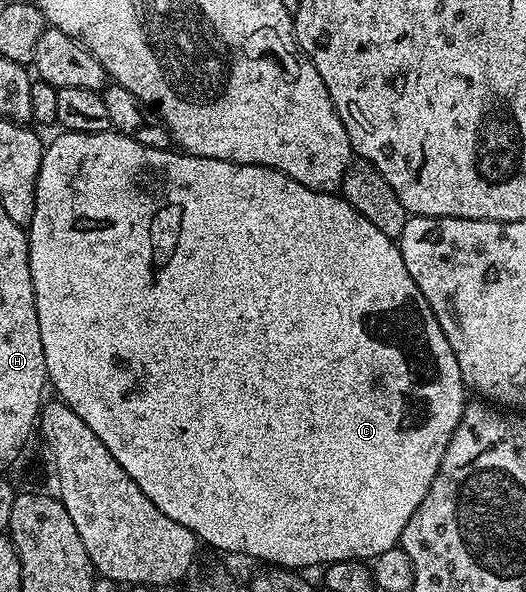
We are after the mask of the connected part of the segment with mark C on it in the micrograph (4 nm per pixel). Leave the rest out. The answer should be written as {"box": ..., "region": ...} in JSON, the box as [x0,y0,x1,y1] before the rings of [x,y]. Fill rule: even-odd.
{"box":[27,131,467,571],"region":[[[61,131],[61,132],[58,132],[58,134],[59,134],[59,135],[58,135],[58,137],[57,137],[57,138],[55,138],[55,139],[54,139],[54,141],[53,141],[53,142],[51,142],[51,143],[50,143],[50,145],[49,145],[49,142],[48,142],[48,144],[46,144],[46,145],[45,145],[45,146],[44,146],[44,149],[43,149],[43,152],[42,152],[42,155],[41,155],[41,166],[40,166],[40,167],[39,167],[39,179],[38,179],[38,180],[37,180],[37,190],[36,190],[36,191],[35,191],[35,215],[34,215],[34,216],[33,216],[33,223],[32,223],[32,225],[30,225],[30,226],[28,226],[28,229],[27,229],[27,236],[28,236],[28,238],[29,238],[29,262],[30,262],[30,263],[31,263],[31,283],[32,283],[32,284],[33,284],[33,286],[34,286],[34,287],[35,287],[35,307],[36,307],[36,308],[37,308],[37,314],[38,314],[38,315],[39,315],[39,335],[43,335],[43,355],[44,355],[44,356],[45,356],[45,358],[46,358],[46,359],[47,359],[47,371],[48,371],[48,372],[49,372],[49,385],[50,385],[50,386],[51,386],[51,389],[52,389],[52,392],[53,392],[53,389],[54,389],[54,391],[55,391],[55,392],[57,392],[57,393],[54,393],[54,394],[56,394],[56,396],[57,396],[57,397],[58,397],[58,398],[60,398],[60,400],[62,400],[62,401],[64,401],[64,403],[65,403],[65,405],[66,405],[66,406],[67,406],[67,407],[71,407],[71,411],[75,411],[75,415],[79,415],[79,419],[83,419],[83,423],[87,423],[87,427],[91,427],[91,431],[95,431],[95,435],[99,435],[99,439],[103,439],[103,447],[107,447],[107,451],[111,451],[111,455],[112,455],[112,456],[113,456],[113,458],[114,458],[114,459],[115,459],[115,463],[119,463],[119,467],[123,467],[123,471],[127,471],[127,475],[131,475],[131,479],[135,479],[135,483],[136,483],[136,484],[137,484],[137,486],[138,486],[138,487],[139,487],[139,491],[143,491],[143,495],[147,495],[147,499],[151,499],[151,503],[155,503],[155,507],[159,507],[159,511],[163,511],[163,515],[167,515],[167,519],[175,519],[175,523],[183,523],[183,527],[187,527],[187,528],[188,528],[188,529],[190,529],[190,531],[192,531],[192,532],[193,532],[193,533],[194,533],[194,534],[195,534],[195,535],[196,535],[196,536],[197,536],[197,540],[198,540],[198,542],[201,542],[201,543],[204,543],[204,544],[205,544],[205,541],[206,541],[206,543],[207,543],[207,544],[209,544],[209,545],[210,545],[210,547],[211,547],[211,548],[213,548],[213,549],[222,549],[222,551],[223,551],[223,552],[225,552],[225,553],[246,553],[246,555],[247,555],[247,556],[249,556],[249,557],[258,557],[258,559],[259,559],[259,560],[261,560],[261,561],[265,561],[265,562],[261,562],[261,563],[268,563],[268,564],[269,564],[269,565],[270,565],[270,566],[273,566],[273,567],[280,567],[280,568],[282,568],[282,569],[291,569],[291,570],[294,570],[294,571],[306,571],[306,570],[305,570],[305,569],[309,569],[309,568],[311,568],[311,567],[312,567],[312,565],[322,565],[322,567],[328,567],[328,566],[329,566],[329,565],[331,565],[331,564],[335,564],[335,562],[337,562],[337,561],[343,561],[343,560],[351,560],[351,559],[355,559],[355,560],[357,560],[357,561],[365,561],[365,560],[366,560],[366,559],[372,559],[372,558],[374,558],[374,557],[377,557],[377,556],[378,556],[378,555],[379,555],[379,554],[381,554],[381,553],[382,553],[382,552],[383,552],[383,551],[387,551],[387,550],[388,550],[388,549],[395,549],[395,548],[398,548],[398,545],[399,545],[399,542],[400,542],[400,540],[401,540],[401,536],[402,536],[402,535],[403,535],[403,527],[407,527],[407,519],[411,519],[411,515],[415,515],[415,511],[416,511],[416,510],[417,510],[417,508],[418,508],[418,507],[419,507],[419,503],[423,503],[423,499],[424,499],[424,498],[425,498],[425,496],[426,496],[426,495],[428,495],[428,493],[429,493],[429,488],[430,488],[430,487],[431,487],[431,483],[432,483],[432,482],[433,482],[433,480],[434,480],[434,479],[435,479],[435,475],[436,475],[436,474],[437,474],[437,472],[438,472],[438,471],[439,471],[439,463],[440,463],[440,462],[441,462],[441,456],[442,456],[442,455],[444,455],[444,454],[445,454],[445,452],[446,452],[446,451],[447,451],[447,443],[448,443],[448,442],[449,442],[449,440],[450,440],[450,439],[451,439],[451,435],[452,435],[452,434],[453,434],[453,432],[454,432],[454,431],[455,431],[455,427],[456,427],[456,426],[457,426],[457,424],[458,424],[458,423],[459,423],[459,419],[460,419],[460,418],[461,418],[461,416],[462,416],[462,415],[463,415],[463,411],[464,411],[464,410],[465,410],[465,406],[466,406],[466,404],[467,404],[467,396],[466,396],[466,397],[465,397],[465,393],[466,393],[466,394],[467,394],[467,386],[466,386],[466,384],[465,384],[465,380],[463,380],[463,379],[462,379],[462,378],[461,378],[461,372],[460,372],[460,371],[459,371],[459,362],[457,362],[457,361],[456,361],[456,360],[455,360],[455,351],[451,351],[451,343],[447,343],[447,335],[443,335],[443,327],[439,327],[439,319],[435,319],[435,315],[434,315],[434,314],[433,314],[433,312],[432,312],[432,311],[431,311],[431,307],[430,307],[430,306],[429,306],[429,304],[428,304],[428,303],[427,303],[427,299],[423,299],[423,291],[419,291],[419,287],[415,287],[415,279],[411,279],[411,271],[407,271],[407,263],[403,263],[403,255],[402,255],[402,254],[401,254],[401,246],[400,246],[400,244],[398,244],[398,242],[397,242],[397,241],[396,241],[396,240],[394,240],[394,238],[392,238],[392,237],[388,237],[388,236],[387,236],[387,235],[383,235],[383,231],[379,231],[379,227],[375,227],[375,223],[371,223],[371,222],[370,222],[370,221],[368,221],[368,220],[367,220],[367,219],[363,219],[363,215],[359,215],[359,211],[355,211],[355,210],[354,210],[354,209],[352,209],[352,208],[351,208],[351,207],[350,207],[350,205],[348,205],[348,203],[346,203],[346,201],[345,201],[345,200],[343,200],[343,199],[342,199],[342,198],[341,198],[341,197],[340,197],[340,196],[337,196],[337,195],[334,195],[334,194],[332,194],[332,193],[320,193],[320,192],[319,192],[319,191],[315,191],[315,190],[314,190],[314,189],[308,189],[308,188],[307,188],[307,187],[303,187],[303,183],[299,183],[299,182],[298,182],[298,181],[297,181],[297,180],[296,180],[296,179],[294,179],[294,178],[293,178],[293,177],[288,177],[288,176],[287,176],[287,175],[286,175],[286,174],[285,174],[285,173],[284,173],[284,172],[283,172],[283,171],[279,171],[279,170],[278,170],[278,169],[265,169],[265,168],[263,168],[263,166],[262,166],[262,165],[240,165],[240,164],[239,164],[239,163],[231,163],[231,162],[230,162],[230,161],[220,161],[220,160],[219,160],[219,159],[207,159],[207,158],[206,158],[206,157],[193,157],[193,156],[192,156],[192,155],[190,155],[190,153],[182,153],[182,152],[180,152],[180,151],[174,151],[174,150],[173,150],[173,149],[172,149],[172,148],[168,148],[168,149],[156,149],[156,148],[155,148],[155,147],[143,147],[143,143],[135,143],[135,139],[131,139],[131,138],[130,138],[130,137],[128,137],[128,136],[127,136],[127,135],[123,135],[123,134],[122,134],[122,133],[118,133],[118,132],[116,132],[116,131],[110,131],[110,132],[108,132],[108,133],[66,133],[66,132],[64,132],[64,131]]]}

